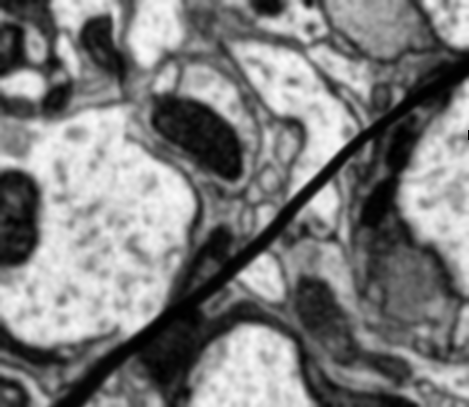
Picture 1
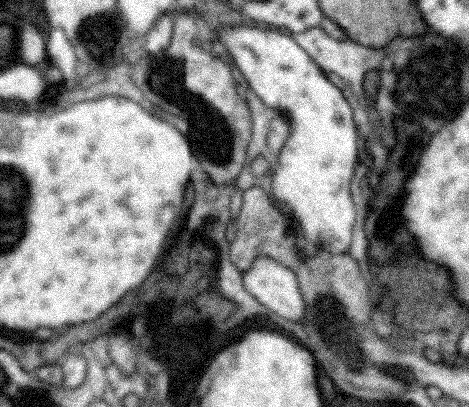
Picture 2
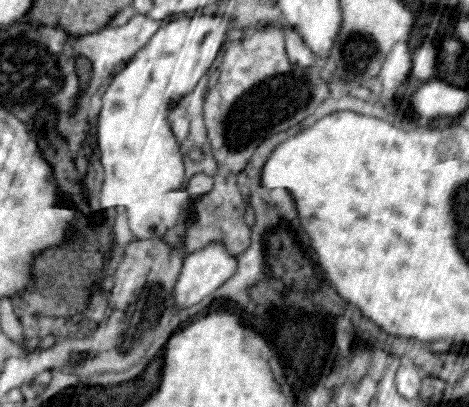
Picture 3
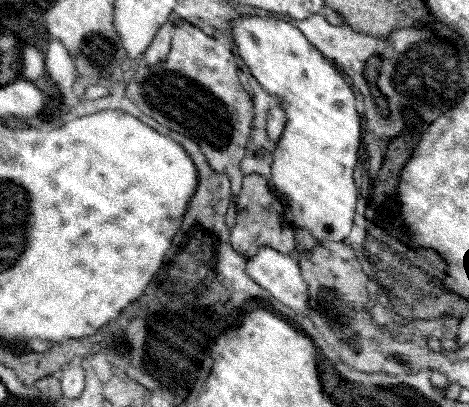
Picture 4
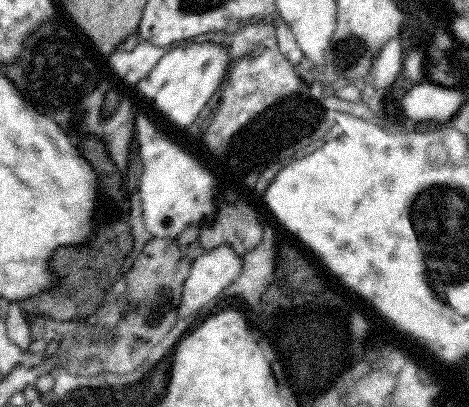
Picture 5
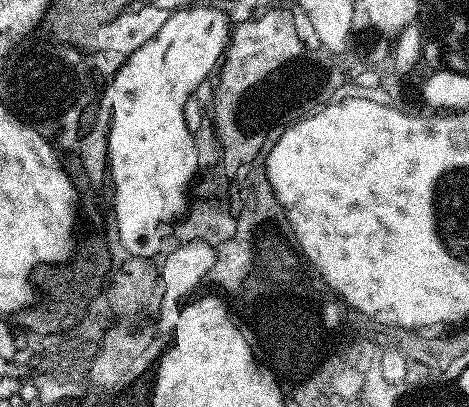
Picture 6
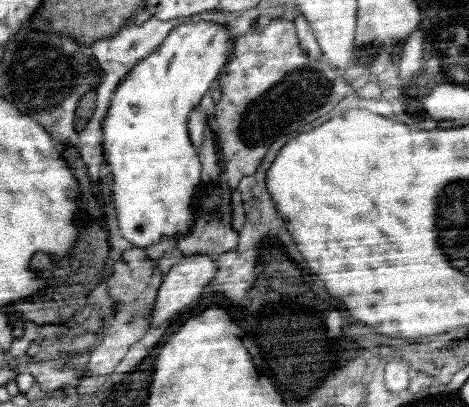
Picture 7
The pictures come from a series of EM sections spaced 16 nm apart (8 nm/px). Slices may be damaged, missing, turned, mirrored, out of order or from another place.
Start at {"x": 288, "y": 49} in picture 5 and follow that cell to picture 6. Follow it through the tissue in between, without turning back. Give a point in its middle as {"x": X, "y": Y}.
{"x": 309, "y": 37}

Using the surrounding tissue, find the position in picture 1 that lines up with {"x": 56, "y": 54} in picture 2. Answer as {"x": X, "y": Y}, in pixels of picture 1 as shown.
{"x": 61, "y": 57}

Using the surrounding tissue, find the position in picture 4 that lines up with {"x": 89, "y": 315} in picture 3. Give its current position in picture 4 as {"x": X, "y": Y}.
{"x": 391, "y": 316}

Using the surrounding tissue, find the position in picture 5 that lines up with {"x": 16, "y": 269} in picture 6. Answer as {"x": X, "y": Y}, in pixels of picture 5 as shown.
{"x": 38, "y": 253}

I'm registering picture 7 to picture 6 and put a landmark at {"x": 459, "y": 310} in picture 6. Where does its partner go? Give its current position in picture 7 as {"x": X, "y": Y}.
{"x": 461, "y": 322}

